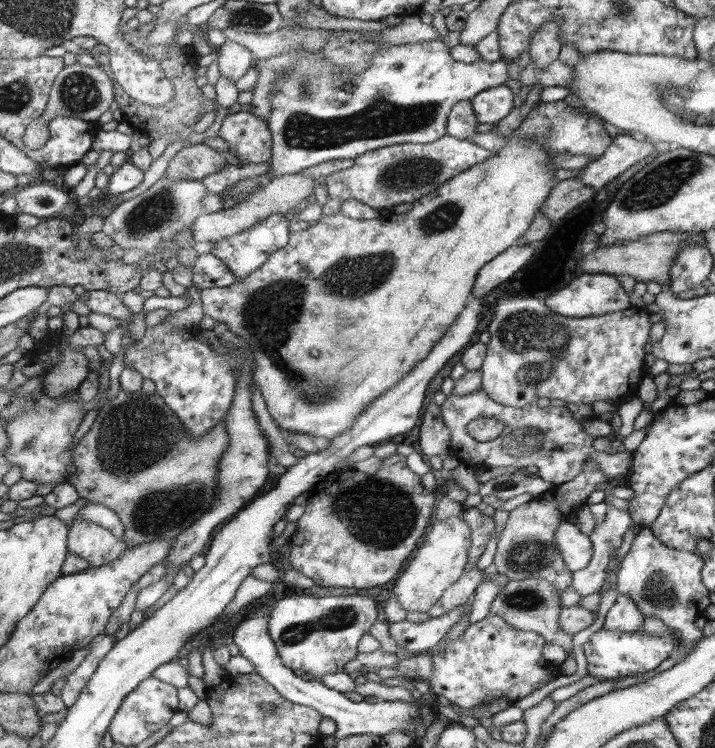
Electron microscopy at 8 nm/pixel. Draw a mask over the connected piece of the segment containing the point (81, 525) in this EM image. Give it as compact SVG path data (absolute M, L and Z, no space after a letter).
M77 518L70 526L68 547L70 553L97 568L118 559L129 545L114 536L110 529Z

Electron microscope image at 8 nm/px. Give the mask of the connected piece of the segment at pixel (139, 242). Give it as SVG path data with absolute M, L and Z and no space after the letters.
M164 175L142 194L115 207L103 220L101 231L124 251L142 249L150 255L162 240L169 240L177 236L180 231L188 230L200 215L207 212L202 203L207 192L202 179L176 180Z

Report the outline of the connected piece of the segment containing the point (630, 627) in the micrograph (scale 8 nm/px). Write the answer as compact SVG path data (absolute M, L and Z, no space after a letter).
M618 593L614 605L609 609L603 623L608 631L636 632L645 622L645 616L634 603L634 599L626 593Z

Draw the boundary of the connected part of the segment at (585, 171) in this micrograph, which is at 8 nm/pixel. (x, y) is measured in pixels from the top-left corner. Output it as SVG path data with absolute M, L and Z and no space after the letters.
M618 134L598 159L590 161L572 178L584 181L596 192L652 152L656 152L656 148L648 139Z

